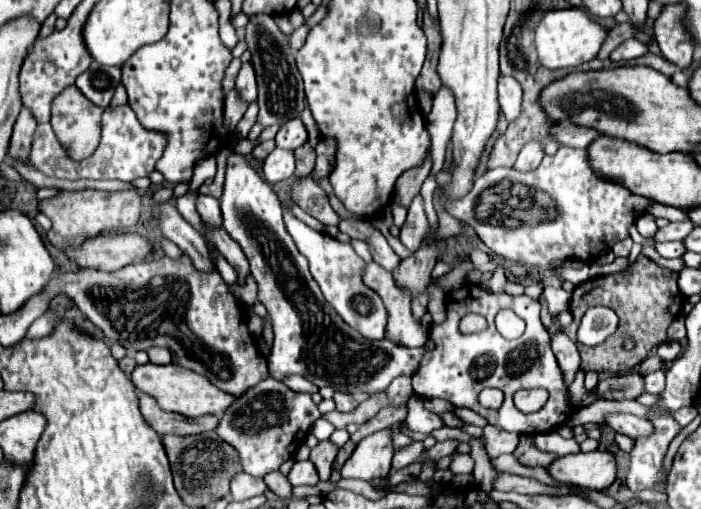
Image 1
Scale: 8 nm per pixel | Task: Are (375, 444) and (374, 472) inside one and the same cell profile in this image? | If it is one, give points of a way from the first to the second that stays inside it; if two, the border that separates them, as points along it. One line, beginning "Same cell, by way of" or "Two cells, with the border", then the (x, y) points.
Same cell, by way of (367, 458)

